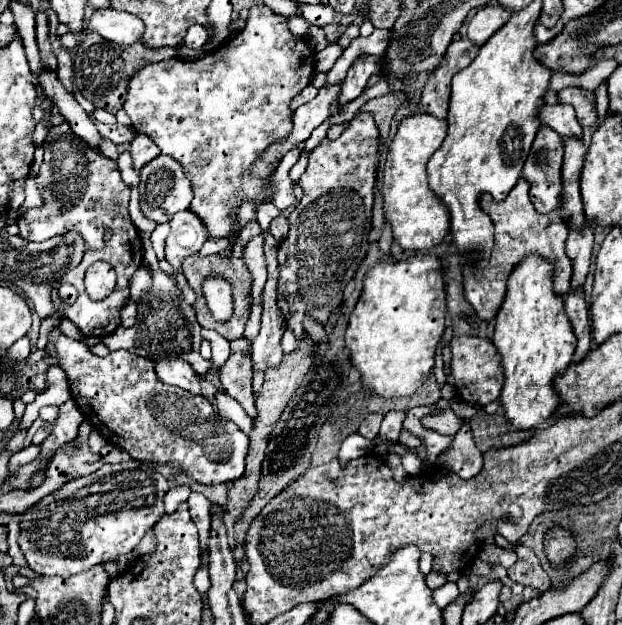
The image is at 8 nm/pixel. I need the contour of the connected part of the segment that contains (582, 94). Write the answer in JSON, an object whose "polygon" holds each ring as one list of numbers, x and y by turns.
{"polygon":[[565,88,559,92,559,102,571,104,575,108,575,114,577,114,577,120,581,126,591,126,591,124,597,124,595,100,591,96,595,96,595,94,581,90,581,88]]}

